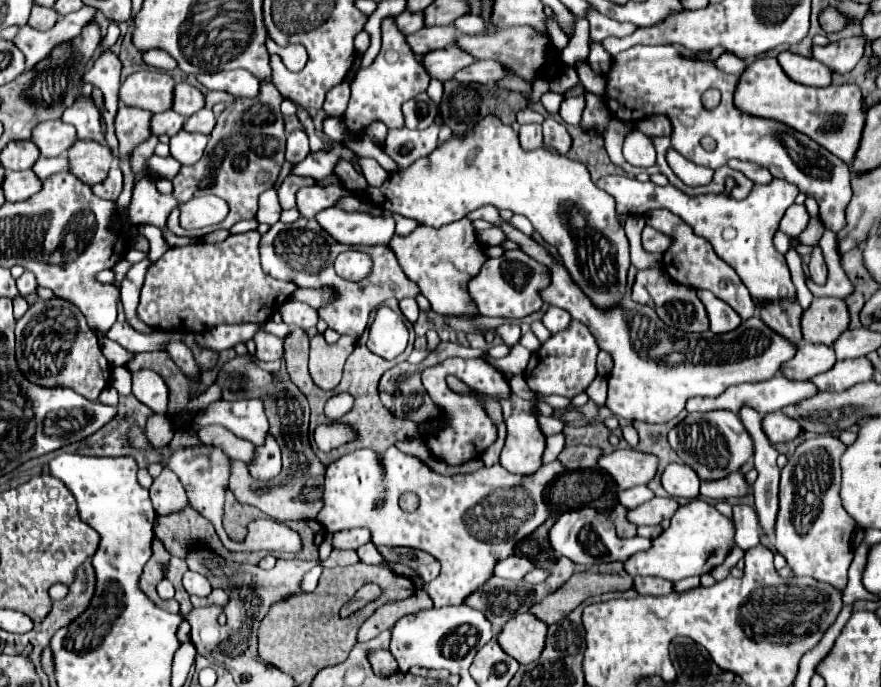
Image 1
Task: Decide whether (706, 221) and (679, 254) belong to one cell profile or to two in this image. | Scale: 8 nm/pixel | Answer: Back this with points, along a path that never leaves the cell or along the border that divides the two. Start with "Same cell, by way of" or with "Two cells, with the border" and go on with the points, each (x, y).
Two cells, with the border (666, 209), (666, 211), (682, 218), (693, 229), (694, 235), (708, 240), (710, 247), (713, 247), (717, 253), (718, 259), (723, 259), (725, 262)

